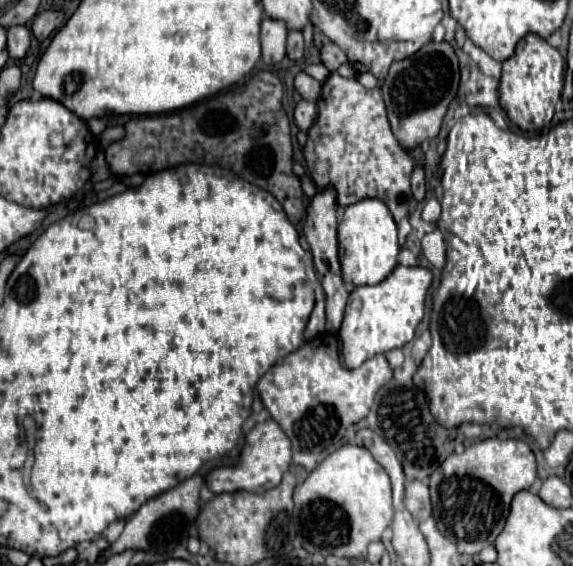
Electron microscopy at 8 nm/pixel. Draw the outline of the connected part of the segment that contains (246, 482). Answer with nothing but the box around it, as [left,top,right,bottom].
[205,418,291,494]

